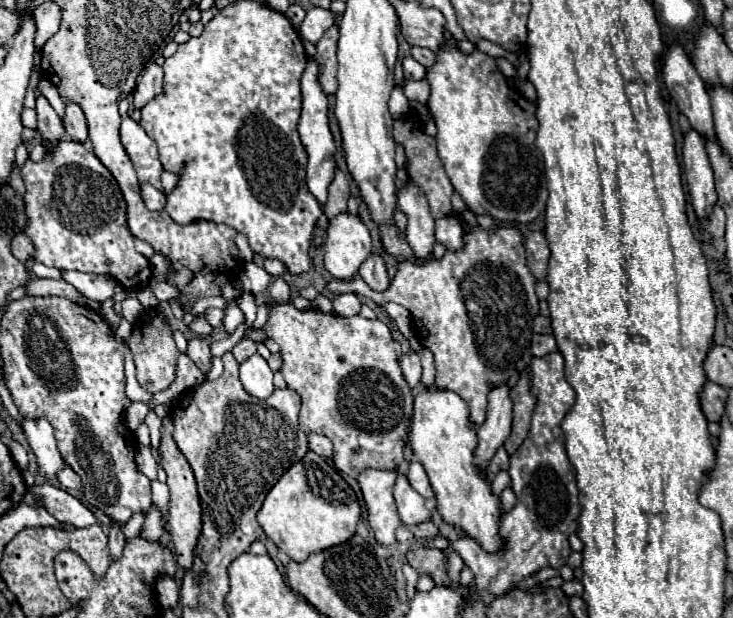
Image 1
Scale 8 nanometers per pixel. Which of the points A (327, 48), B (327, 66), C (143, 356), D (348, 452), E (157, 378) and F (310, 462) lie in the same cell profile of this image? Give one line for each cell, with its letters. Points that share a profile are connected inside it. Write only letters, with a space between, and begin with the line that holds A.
A B
C E
D
F

